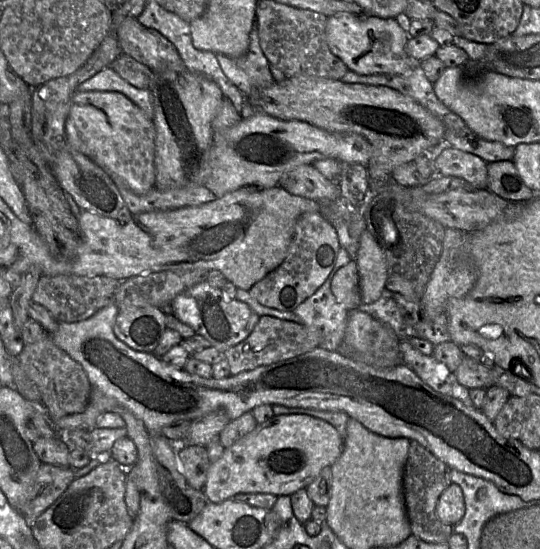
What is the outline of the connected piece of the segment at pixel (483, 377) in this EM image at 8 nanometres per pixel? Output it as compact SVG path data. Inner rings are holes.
M464 356L454 372L457 381L467 389L489 388L496 385L501 374L502 370L496 365L488 367L468 356Z

